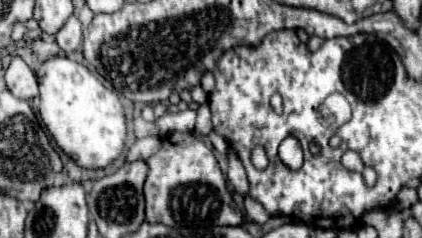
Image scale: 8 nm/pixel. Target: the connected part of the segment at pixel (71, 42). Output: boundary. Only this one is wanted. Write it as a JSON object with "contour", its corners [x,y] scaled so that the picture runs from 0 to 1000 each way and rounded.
{"contour":[[[166,67],[161,92],[137,126],[133,185],[156,227],[166,227],[166,218],[175,218],[175,210],[190,202],[190,185],[194,185],[194,101],[190,101],[190,84],[180,67]]]}

